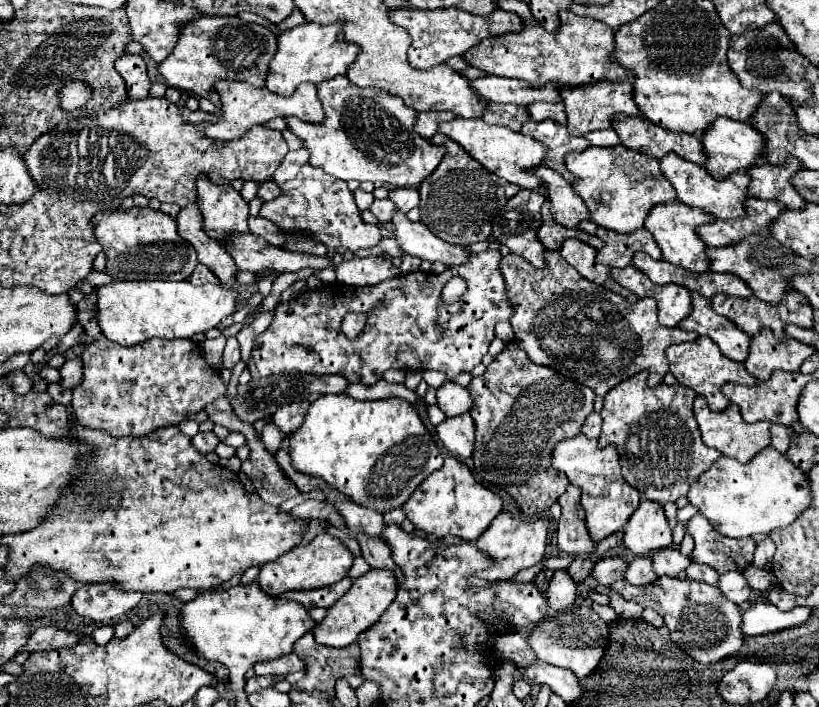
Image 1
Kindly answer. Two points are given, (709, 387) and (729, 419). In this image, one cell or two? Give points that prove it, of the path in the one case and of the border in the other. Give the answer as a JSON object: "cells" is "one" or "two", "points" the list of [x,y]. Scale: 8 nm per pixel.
{"cells":"two","points":[[696,395],[703,396],[706,399],[709,409],[711,409],[711,411],[714,412],[720,412],[720,410],[725,410],[730,404]]}

